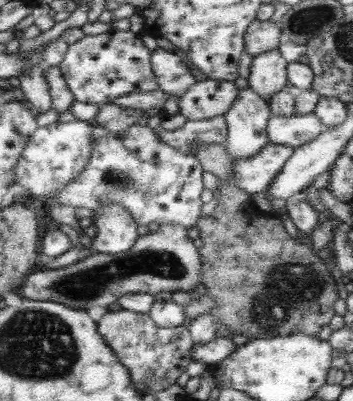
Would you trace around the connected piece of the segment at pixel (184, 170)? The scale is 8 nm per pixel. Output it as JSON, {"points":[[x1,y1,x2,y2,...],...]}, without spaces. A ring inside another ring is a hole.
{"points":[[96,120,89,123,94,128,94,148,89,165,47,203,93,211,117,204,124,206,141,226,179,224,188,231,198,227,205,204,202,198,204,169,198,156,165,144,157,129,149,128,145,122,134,124,123,132,111,132]]}

